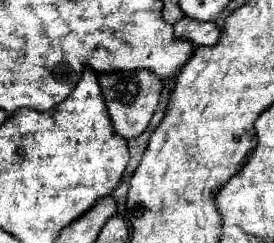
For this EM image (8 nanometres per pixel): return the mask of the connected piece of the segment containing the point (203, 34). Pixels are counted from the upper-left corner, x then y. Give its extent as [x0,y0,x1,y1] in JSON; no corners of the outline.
[174,16,220,46]

